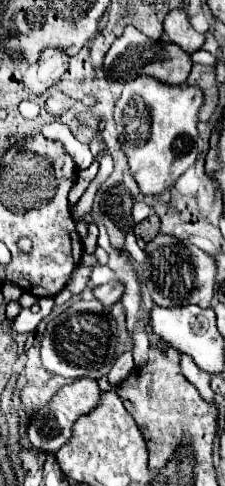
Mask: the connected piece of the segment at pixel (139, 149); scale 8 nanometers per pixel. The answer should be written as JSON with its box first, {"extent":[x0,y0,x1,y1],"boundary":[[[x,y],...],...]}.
{"extent":[114,76,204,194],"boundary":[[[138,76],[124,84],[124,92],[116,102],[114,120],[120,128],[120,142],[126,152],[134,180],[142,194],[160,194],[168,190],[194,162],[198,156],[198,110],[204,104],[204,94],[198,86],[188,84],[166,84],[152,76]]]}

